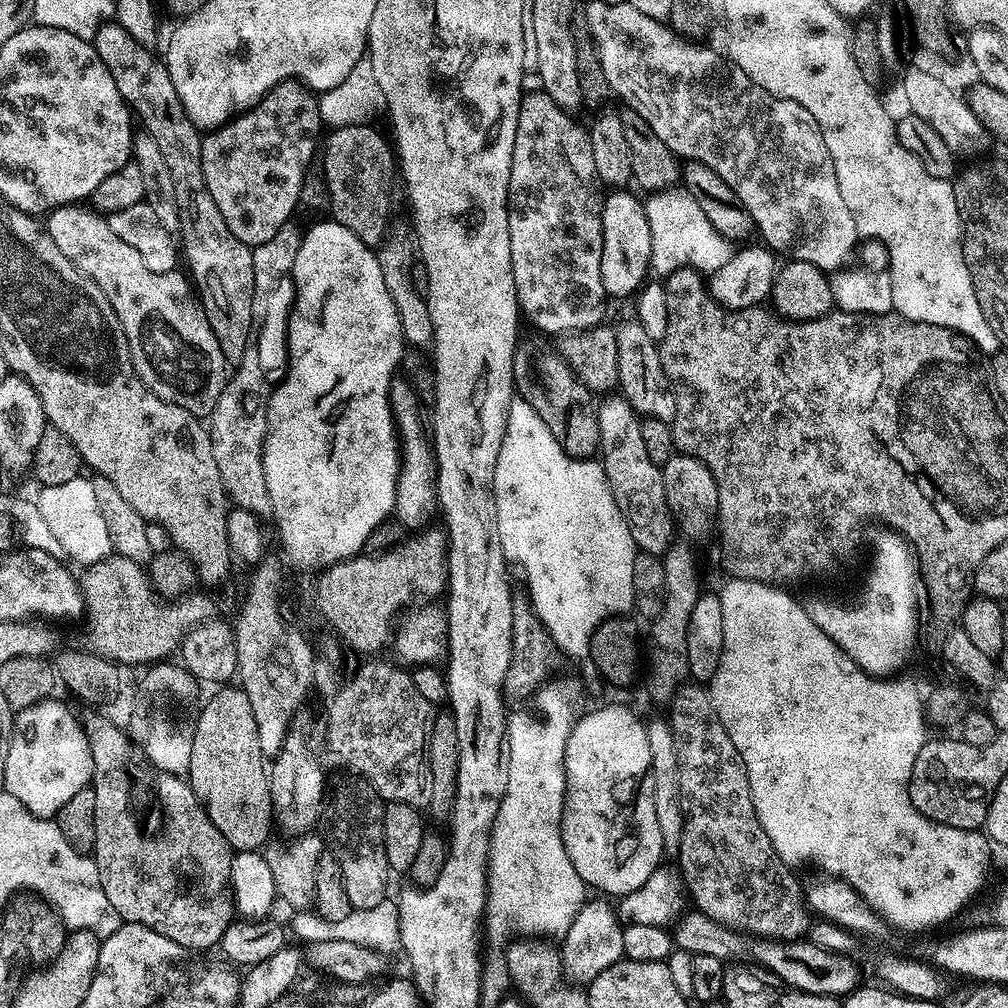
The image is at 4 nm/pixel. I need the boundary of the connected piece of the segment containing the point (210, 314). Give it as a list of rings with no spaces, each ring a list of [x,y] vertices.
[[[111,27],[99,29],[94,37],[98,58],[106,62],[106,70],[110,70],[110,78],[114,78],[118,94],[122,94],[135,119],[144,123],[141,124],[143,131],[158,142],[158,150],[162,150],[166,157],[166,167],[174,182],[174,198],[178,201],[178,240],[183,257],[185,254],[188,258],[195,287],[200,287],[198,296],[202,301],[202,311],[208,317],[214,338],[218,338],[225,361],[238,362],[246,354],[246,346],[254,336],[251,312],[251,303],[255,300],[252,248],[230,234],[230,226],[226,226],[214,198],[210,198],[210,190],[206,190],[206,178],[202,178],[202,132],[194,126],[194,122],[190,122],[182,106],[182,98],[178,98],[178,90],[174,90],[174,82],[170,82],[168,67],[163,59],[156,57],[155,60],[151,56],[153,53],[130,38],[124,28]]]

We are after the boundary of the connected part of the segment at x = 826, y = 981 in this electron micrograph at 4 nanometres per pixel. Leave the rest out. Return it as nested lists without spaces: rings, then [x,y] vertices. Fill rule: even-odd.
[[[699,910],[689,911],[680,917],[674,928],[674,944],[679,951],[689,952],[692,956],[709,955],[723,962],[733,960],[732,964],[736,966],[759,966],[765,973],[776,975],[781,985],[797,992],[843,998],[858,987],[854,968],[850,964],[852,962],[839,953],[826,952],[807,942],[750,936],[746,932],[714,922]]]

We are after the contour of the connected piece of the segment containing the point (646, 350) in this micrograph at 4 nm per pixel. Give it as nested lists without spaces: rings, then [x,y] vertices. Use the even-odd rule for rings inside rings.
[[[628,318],[625,324],[617,323],[615,330],[618,338],[619,391],[641,417],[653,416],[671,424],[676,413],[676,389],[669,384],[668,376],[662,370],[657,341],[652,340],[634,318]]]

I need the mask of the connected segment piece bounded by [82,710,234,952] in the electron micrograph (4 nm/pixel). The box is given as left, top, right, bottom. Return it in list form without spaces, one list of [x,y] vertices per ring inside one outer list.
[[[88,710],[90,712],[83,713],[82,723],[84,725],[84,733],[88,739],[90,746],[90,754],[92,755],[92,783],[91,788],[94,790],[94,846],[91,855],[94,857],[98,866],[98,875],[102,882],[102,890],[106,890],[106,898],[110,898],[110,903],[114,906],[114,910],[118,910],[118,914],[124,922],[130,924],[141,924],[150,930],[154,930],[158,934],[162,934],[162,938],[170,938],[170,942],[174,942],[182,950],[188,948],[192,952],[204,952],[207,948],[214,949],[221,943],[223,934],[227,928],[234,923],[234,901],[232,899],[232,857],[234,855],[233,848],[228,844],[226,838],[219,833],[218,828],[214,826],[214,822],[207,816],[207,812],[200,804],[198,798],[191,789],[190,784],[184,776],[173,776],[170,773],[160,772],[156,777],[156,796],[160,799],[160,808],[164,811],[164,829],[157,836],[147,836],[140,829],[140,824],[136,821],[134,813],[128,809],[128,759],[132,756],[132,744],[129,733],[124,728],[120,729],[114,721],[108,716],[103,716],[103,711]]]

